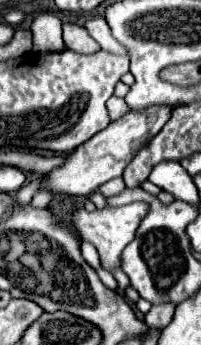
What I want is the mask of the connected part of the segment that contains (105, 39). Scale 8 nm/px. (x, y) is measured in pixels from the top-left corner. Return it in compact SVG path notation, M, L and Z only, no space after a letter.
M101 16L87 20L87 22L85 22L85 28L87 28L87 32L91 34L91 38L93 38L103 50L113 52L113 54L127 54L127 50L111 36L111 30L109 30L107 22L105 22Z

